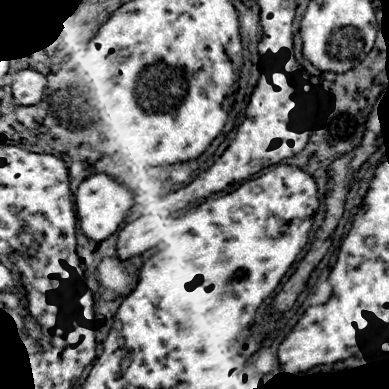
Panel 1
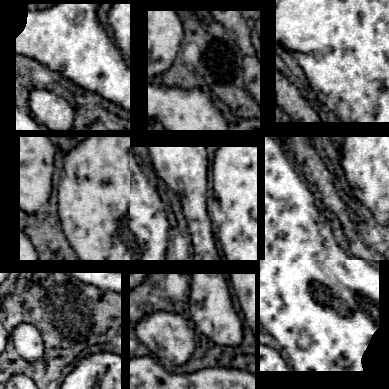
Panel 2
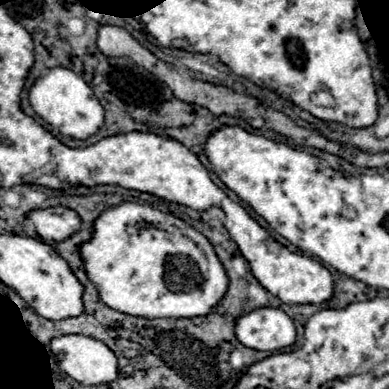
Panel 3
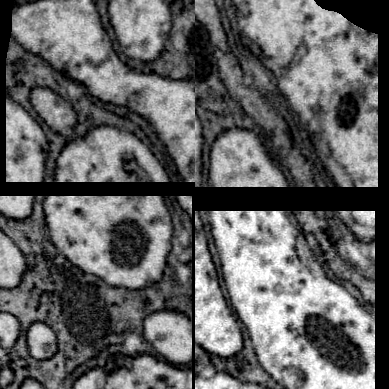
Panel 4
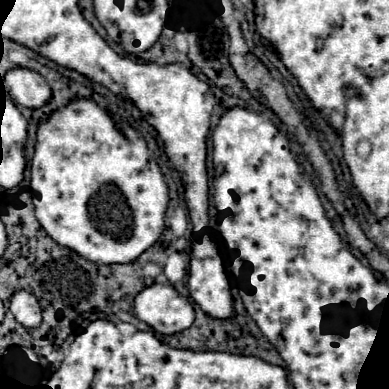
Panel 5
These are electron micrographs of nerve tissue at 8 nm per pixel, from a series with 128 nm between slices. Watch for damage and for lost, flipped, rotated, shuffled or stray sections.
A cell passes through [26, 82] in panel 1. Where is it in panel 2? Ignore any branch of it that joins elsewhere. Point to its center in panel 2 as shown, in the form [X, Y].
[28, 342]

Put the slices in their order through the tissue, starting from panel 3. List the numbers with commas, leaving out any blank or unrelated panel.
3, 4, 2, 5, 1

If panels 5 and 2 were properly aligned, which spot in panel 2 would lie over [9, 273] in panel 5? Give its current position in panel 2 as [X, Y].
[2, 292]

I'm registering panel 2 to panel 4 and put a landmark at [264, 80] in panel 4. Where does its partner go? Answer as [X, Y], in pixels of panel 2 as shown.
[290, 80]

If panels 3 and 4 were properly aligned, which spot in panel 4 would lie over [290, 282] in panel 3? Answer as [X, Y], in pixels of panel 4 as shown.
[211, 336]

